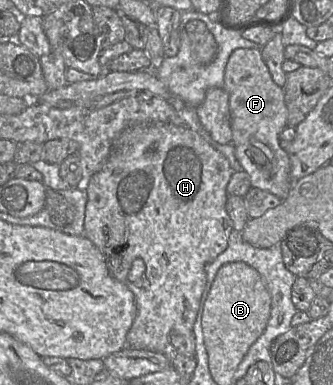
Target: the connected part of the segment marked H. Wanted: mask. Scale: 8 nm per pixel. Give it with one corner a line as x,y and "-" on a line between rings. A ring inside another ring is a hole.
146,124
135,125
125,129
114,141
110,156
105,166
99,172
90,176
87,188
88,201
85,210
84,236
88,238
101,252
110,274
118,281
125,283
133,293
136,302
137,313
133,324
126,335
126,346
136,350
148,350
152,352
170,351
169,337
172,331
182,334
193,332
197,317
200,299
205,289
208,266
225,251
229,245
229,239
234,231
232,221
226,210
227,185
234,173
228,159
218,150
210,145
201,135
188,126
172,124
-
112,253
120,255
116,261
115,272
109,267
109,255
-
136,258
143,259
145,272
136,281
129,281
128,274
132,262

